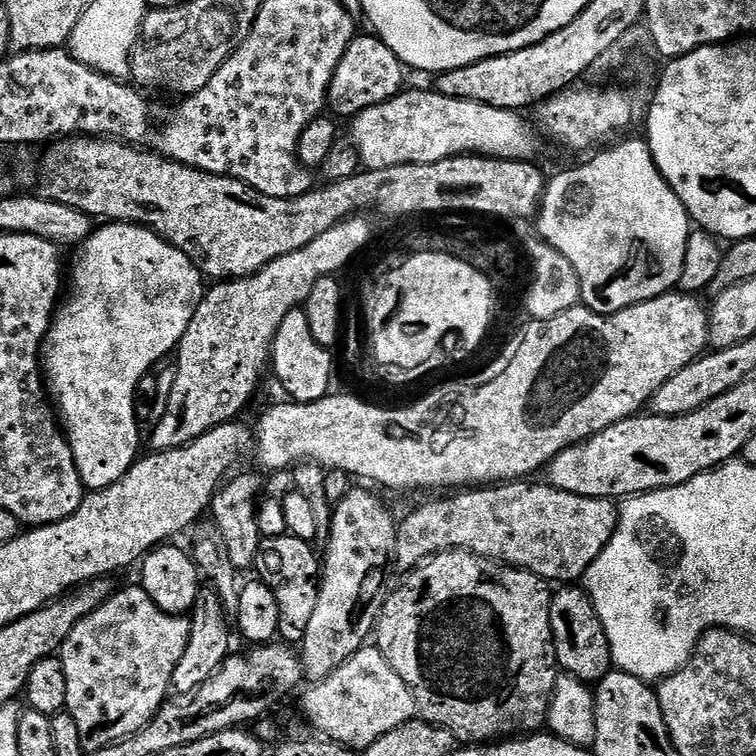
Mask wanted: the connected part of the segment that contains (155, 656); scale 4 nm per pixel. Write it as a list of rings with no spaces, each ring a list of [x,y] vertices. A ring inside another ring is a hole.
[[[143,586],[135,587],[113,591],[98,610],[70,630],[58,653],[62,670],[66,670],[66,711],[78,722],[82,746],[88,754],[133,736],[156,717],[156,712],[169,699],[174,666],[178,666],[190,642],[191,619],[187,615],[171,616],[163,612]]]

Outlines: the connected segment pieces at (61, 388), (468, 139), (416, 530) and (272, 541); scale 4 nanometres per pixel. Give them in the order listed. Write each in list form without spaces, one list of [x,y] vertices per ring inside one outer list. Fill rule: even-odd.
[[[108,222],[97,227],[92,235],[75,249],[76,261],[72,264],[72,293],[59,305],[52,321],[48,335],[44,337],[42,345],[42,375],[46,381],[46,392],[58,413],[62,431],[68,437],[68,445],[74,454],[74,462],[78,466],[78,474],[82,478],[85,489],[95,490],[114,486],[114,482],[121,480],[128,473],[141,455],[140,427],[138,419],[138,389],[140,380],[153,371],[152,368],[163,356],[168,356],[180,347],[180,340],[186,334],[186,326],[190,326],[190,318],[194,318],[194,310],[200,304],[202,288],[199,288],[202,273],[195,262],[182,250],[178,250],[170,242],[166,242],[157,232],[144,228],[140,224],[127,222]]]
[[[401,90],[394,98],[390,98],[386,102],[382,102],[378,106],[370,106],[370,110],[362,110],[357,116],[351,117],[352,133],[350,139],[354,147],[360,155],[360,163],[368,170],[382,170],[390,166],[402,166],[403,164],[429,164],[430,162],[442,162],[451,156],[493,156],[496,160],[532,160],[536,152],[536,136],[538,132],[531,123],[528,124],[523,120],[523,115],[520,112],[511,112],[505,108],[498,106],[486,106],[482,102],[474,102],[466,98],[450,98],[443,96],[441,92],[429,90],[429,92],[408,92],[409,90]]]
[[[501,482],[495,486],[480,486],[475,490],[464,490],[459,494],[452,494],[449,500],[432,500],[429,504],[420,504],[405,520],[401,519],[398,524],[398,564],[404,567],[404,570],[411,570],[423,564],[432,556],[437,556],[439,552],[450,552],[459,550],[462,552],[473,552],[479,556],[486,557],[487,560],[496,560],[499,564],[510,568],[520,568],[523,572],[529,572],[542,580],[555,582],[555,580],[564,580],[560,582],[576,582],[586,574],[586,570],[594,562],[594,558],[598,558],[598,554],[602,554],[602,550],[606,550],[606,546],[610,542],[610,538],[614,534],[614,530],[620,521],[620,509],[615,499],[607,500],[606,498],[590,498],[589,496],[579,496],[578,494],[570,494],[563,492],[557,488],[553,488],[547,482],[541,484],[528,484],[532,482]]]
[[[297,536],[264,538],[260,541],[258,558],[254,565],[255,575],[266,586],[270,586],[278,601],[279,639],[292,646],[299,645],[306,638],[306,629],[314,615],[314,606],[318,606],[322,560],[312,547],[309,541]]]

